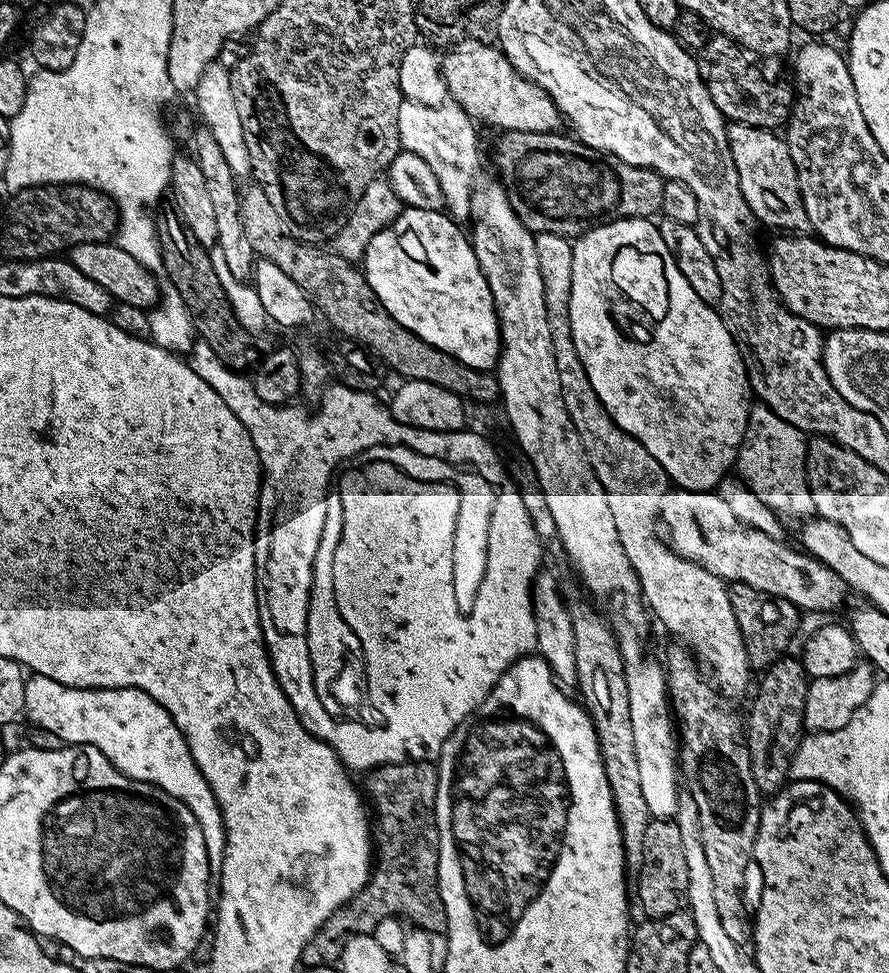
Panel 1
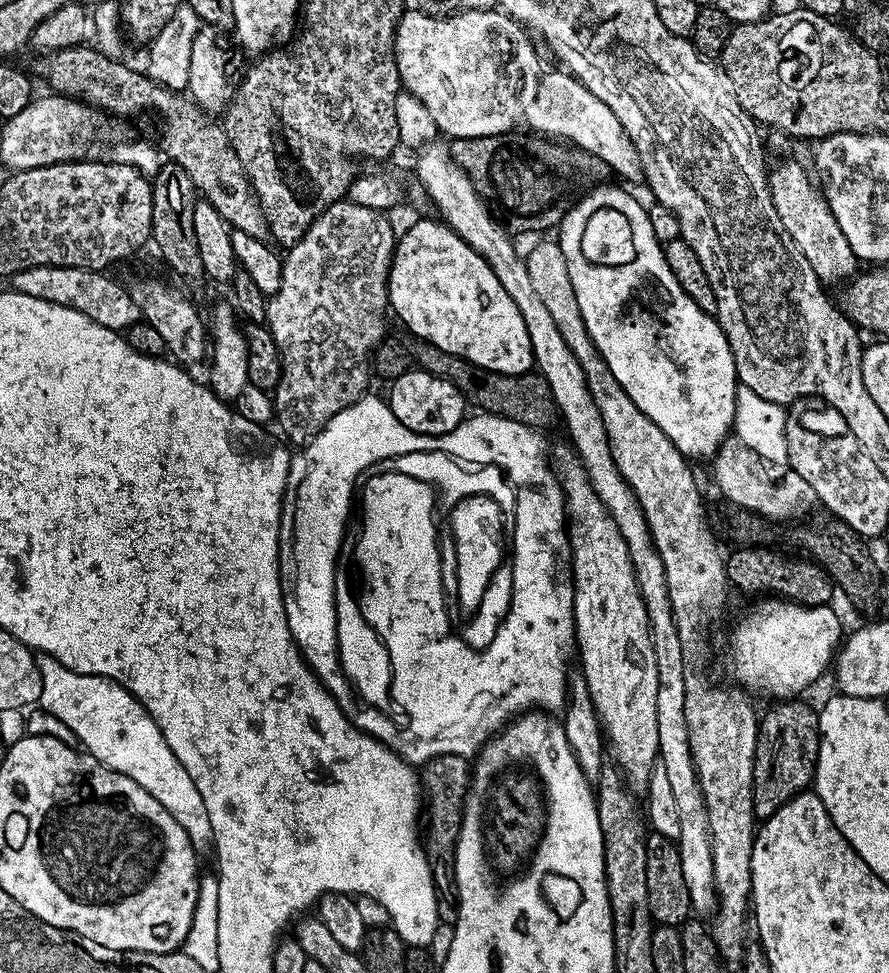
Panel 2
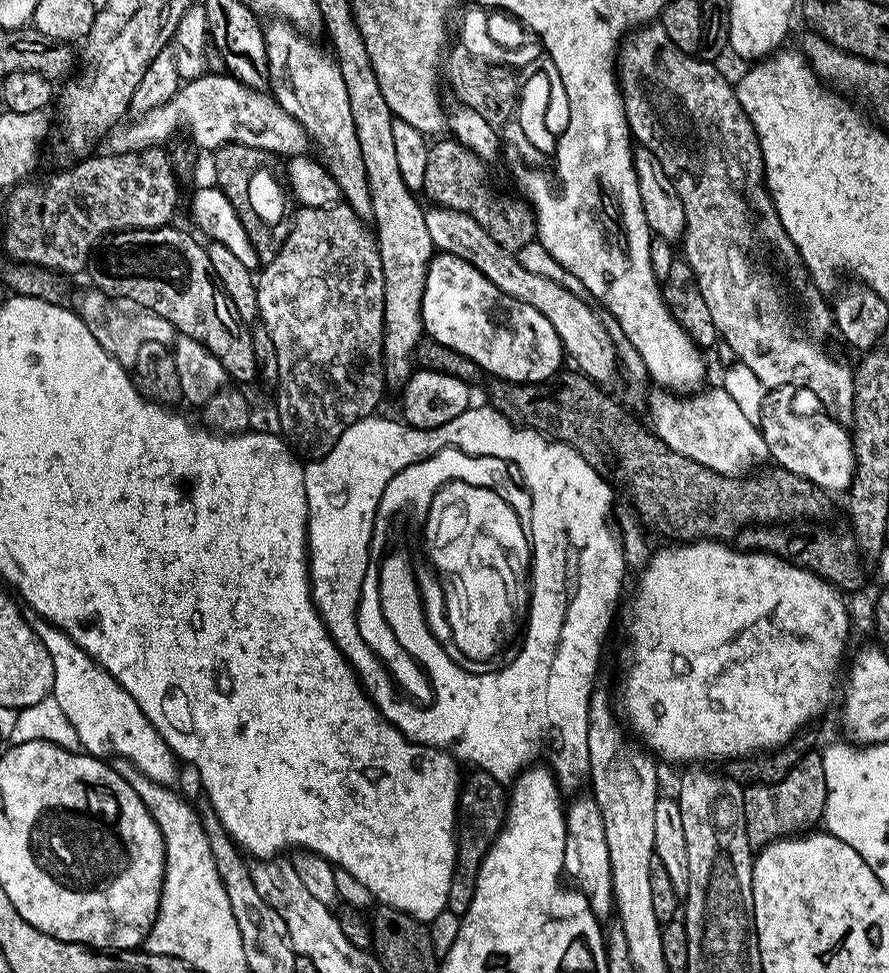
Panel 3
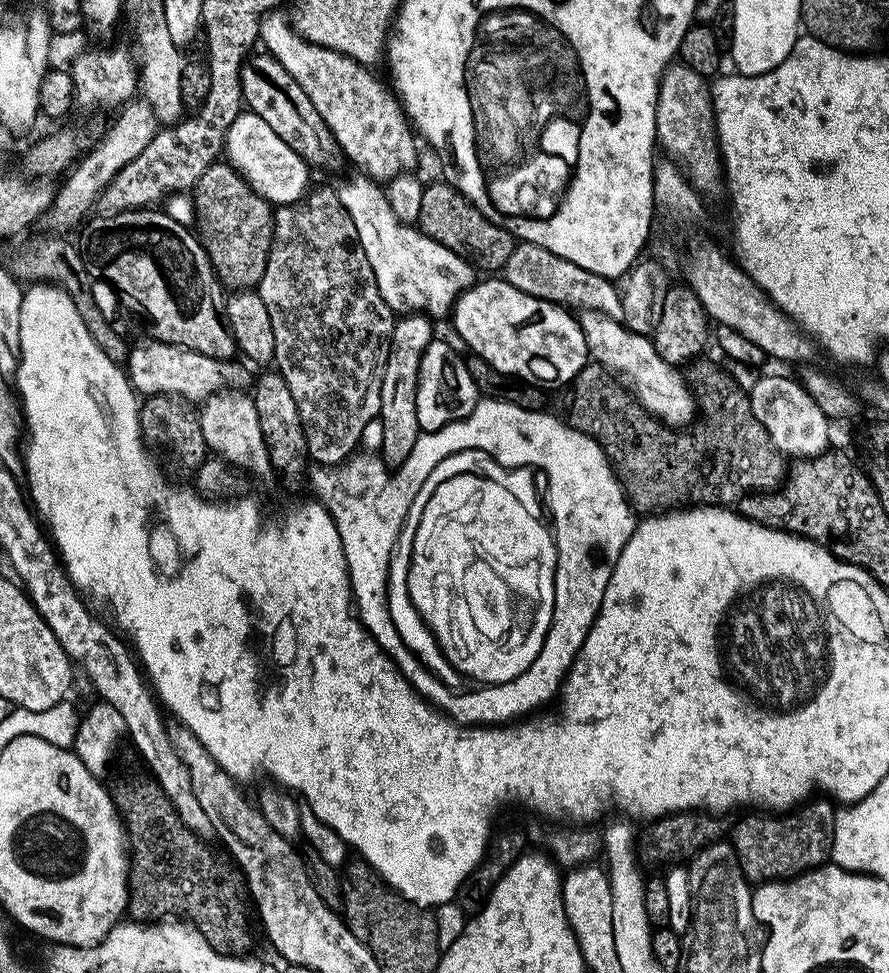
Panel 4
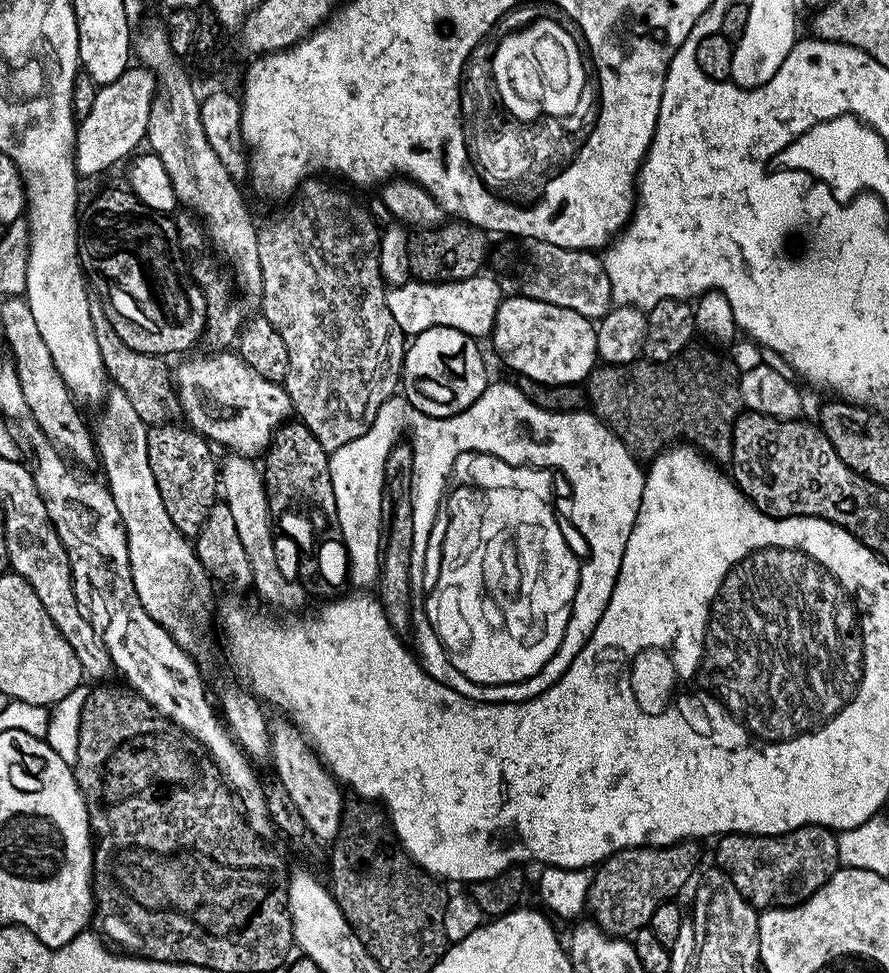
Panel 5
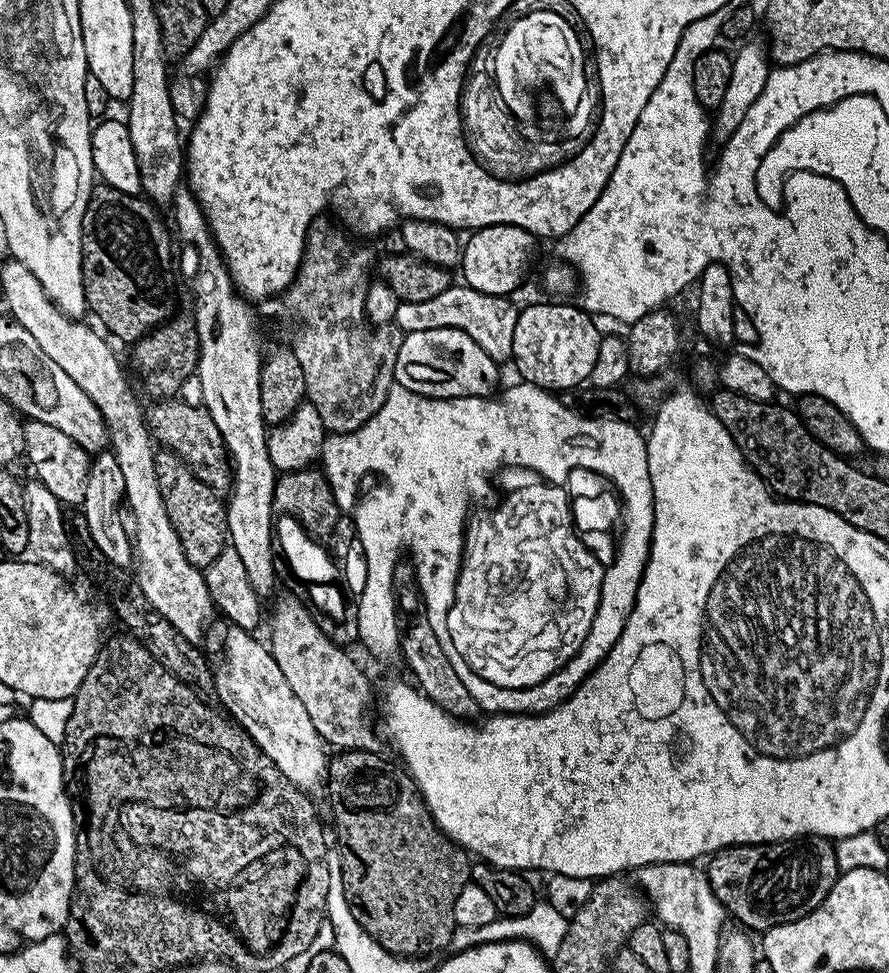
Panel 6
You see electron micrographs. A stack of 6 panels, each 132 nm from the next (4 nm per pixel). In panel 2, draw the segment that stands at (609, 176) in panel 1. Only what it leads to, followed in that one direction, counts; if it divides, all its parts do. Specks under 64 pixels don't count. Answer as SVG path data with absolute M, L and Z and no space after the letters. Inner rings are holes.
M513 130L498 136L453 139L450 144L452 161L470 178L489 212L512 234L544 234L547 228L555 229L576 203L578 193L603 185L610 176L606 162L583 148L540 134L528 135Z

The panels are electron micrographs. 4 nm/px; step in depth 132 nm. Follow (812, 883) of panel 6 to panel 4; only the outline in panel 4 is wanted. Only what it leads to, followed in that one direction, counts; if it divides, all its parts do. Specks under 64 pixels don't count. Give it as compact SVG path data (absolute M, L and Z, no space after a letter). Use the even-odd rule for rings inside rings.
M816 799L805 803L795 814L744 814L740 821L736 820L731 825L730 843L749 885L769 884L771 880L801 876L811 868L821 867L829 859L836 812L831 799Z

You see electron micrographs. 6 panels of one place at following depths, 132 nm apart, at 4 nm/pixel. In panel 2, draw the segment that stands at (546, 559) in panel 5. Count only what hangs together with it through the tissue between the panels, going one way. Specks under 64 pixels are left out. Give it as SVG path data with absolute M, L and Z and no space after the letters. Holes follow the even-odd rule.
M471 500L460 504L450 516L450 531L454 538L454 550L458 554L458 598L468 610L478 605L490 578L501 567L500 519L500 508L492 500Z

